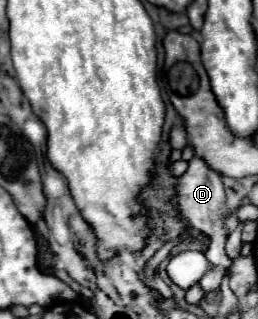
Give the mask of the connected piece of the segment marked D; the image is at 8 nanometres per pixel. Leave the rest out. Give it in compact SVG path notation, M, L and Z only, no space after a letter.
M193 158L189 162L187 172L181 178L177 178L175 196L171 198L171 204L175 206L177 216L183 220L185 228L195 228L195 230L199 230L199 232L203 232L203 234L207 234L211 238L211 248L207 252L207 258L215 268L209 270L201 278L199 286L203 288L205 298L209 302L213 302L217 298L217 294L219 294L219 286L221 286L221 280L225 276L225 270L232 264L232 259L225 254L225 242L227 242L229 232L227 232L227 226L225 226L225 220L227 220L227 196L225 196L225 190L223 190L221 174L207 168L207 164L203 160Z

